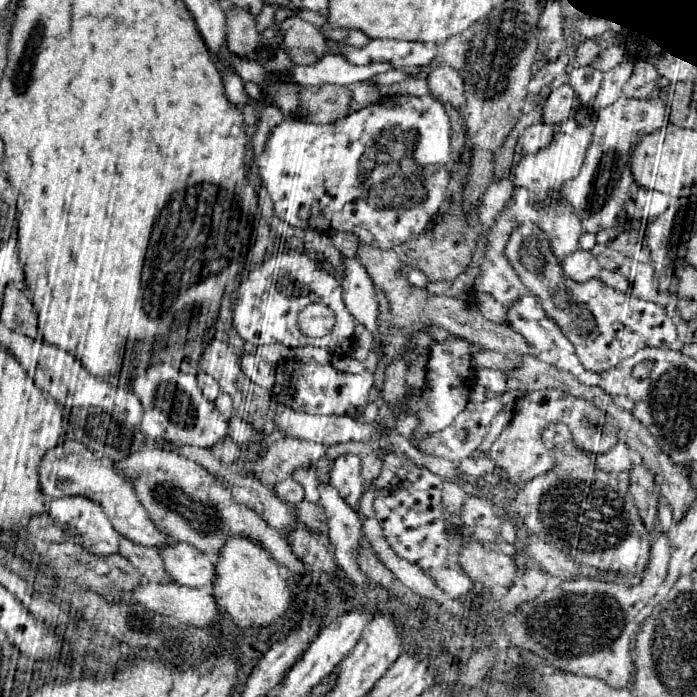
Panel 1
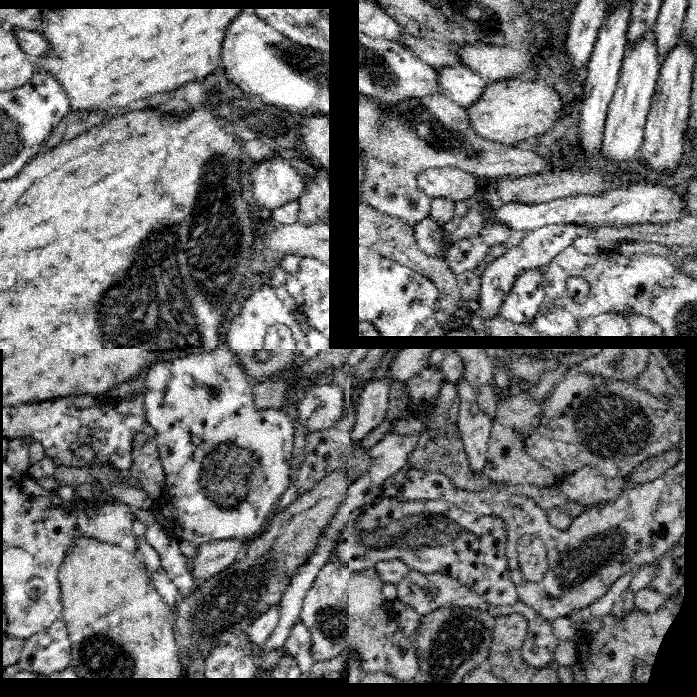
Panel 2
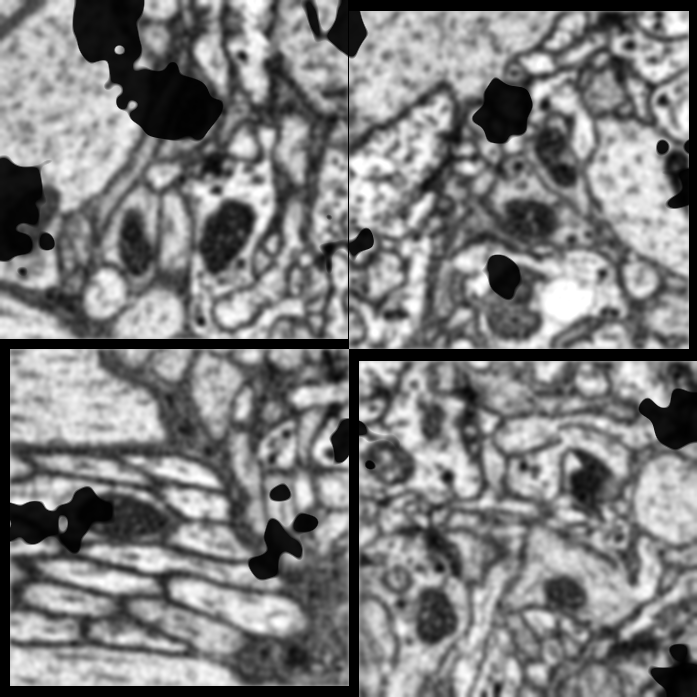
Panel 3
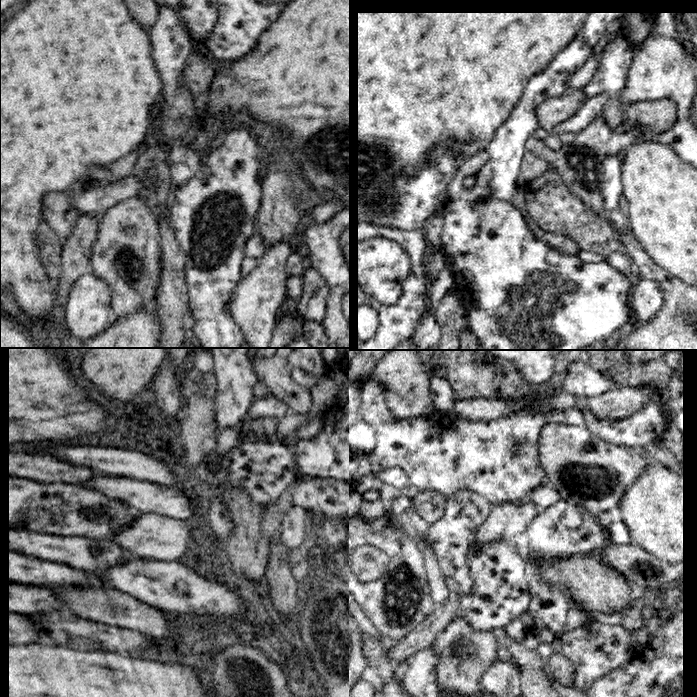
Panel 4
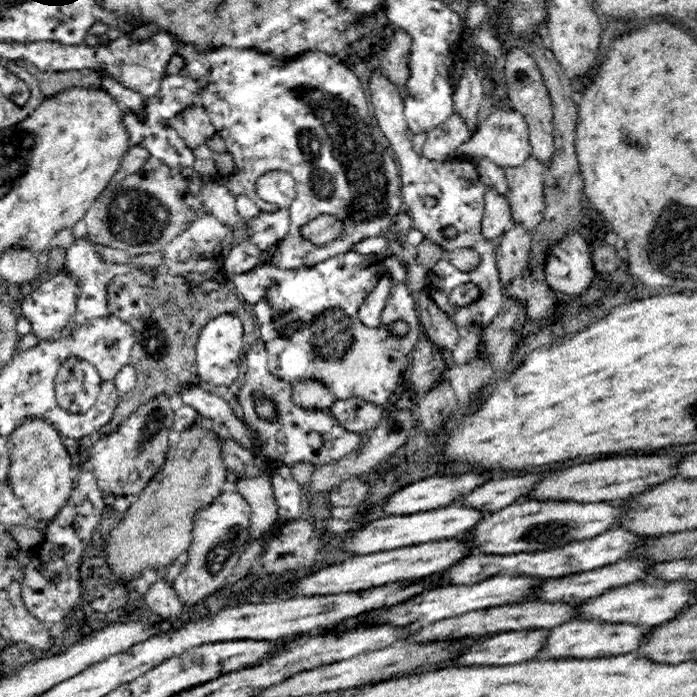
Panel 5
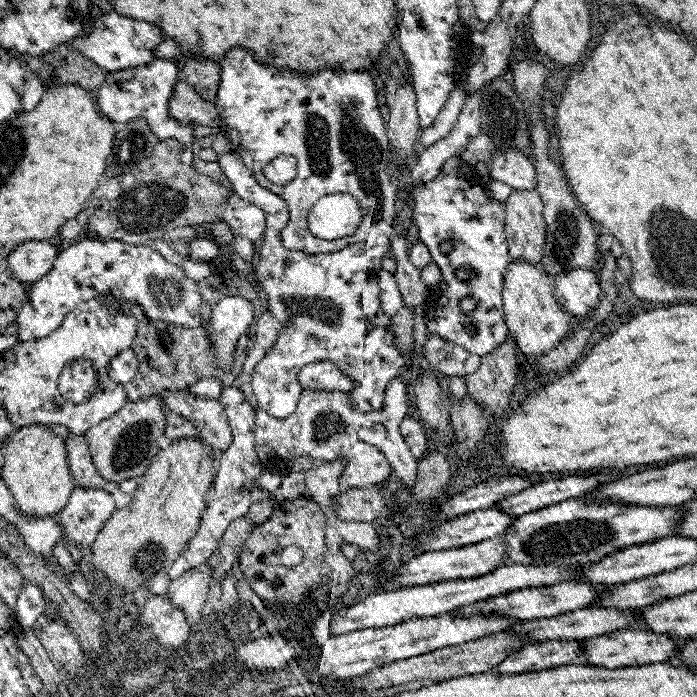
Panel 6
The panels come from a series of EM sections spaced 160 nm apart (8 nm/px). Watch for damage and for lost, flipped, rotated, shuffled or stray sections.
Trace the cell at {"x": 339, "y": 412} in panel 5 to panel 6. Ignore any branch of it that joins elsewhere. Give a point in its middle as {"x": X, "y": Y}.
{"x": 380, "y": 428}

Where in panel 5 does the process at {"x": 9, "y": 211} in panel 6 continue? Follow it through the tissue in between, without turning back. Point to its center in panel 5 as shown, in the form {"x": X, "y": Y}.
{"x": 22, "y": 186}

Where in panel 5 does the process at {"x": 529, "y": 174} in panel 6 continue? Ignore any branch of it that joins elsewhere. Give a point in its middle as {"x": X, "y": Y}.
{"x": 503, "y": 138}

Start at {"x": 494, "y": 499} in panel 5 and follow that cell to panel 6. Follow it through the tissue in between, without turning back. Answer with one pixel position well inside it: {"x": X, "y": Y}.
{"x": 538, "y": 497}

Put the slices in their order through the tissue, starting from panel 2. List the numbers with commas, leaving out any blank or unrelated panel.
2, 1, 4, 3, 6, 5

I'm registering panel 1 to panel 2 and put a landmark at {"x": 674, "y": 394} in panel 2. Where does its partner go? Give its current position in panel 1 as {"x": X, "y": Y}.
{"x": 601, "y": 582}

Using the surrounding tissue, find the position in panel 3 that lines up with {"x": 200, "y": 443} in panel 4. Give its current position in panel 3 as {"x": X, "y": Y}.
{"x": 207, "y": 441}

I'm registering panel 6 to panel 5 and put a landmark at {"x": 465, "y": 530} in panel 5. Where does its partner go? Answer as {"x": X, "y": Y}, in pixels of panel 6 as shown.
{"x": 463, "y": 544}

